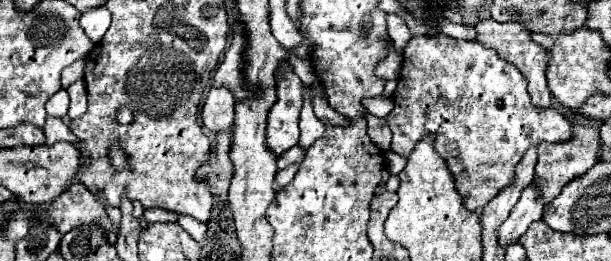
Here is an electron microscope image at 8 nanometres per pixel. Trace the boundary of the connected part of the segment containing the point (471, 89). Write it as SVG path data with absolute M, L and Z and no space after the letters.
M444 34L410 38L404 48L404 68L392 102L394 110L384 116L386 126L392 130L392 150L406 158L424 134L436 134L436 152L446 160L456 180L456 190L462 194L468 210L482 208L512 184L514 170L530 146L540 142L564 142L572 136L570 122L562 114L554 108L538 108L530 102L526 80L514 64L502 60L496 50L484 48L478 42L456 40Z

